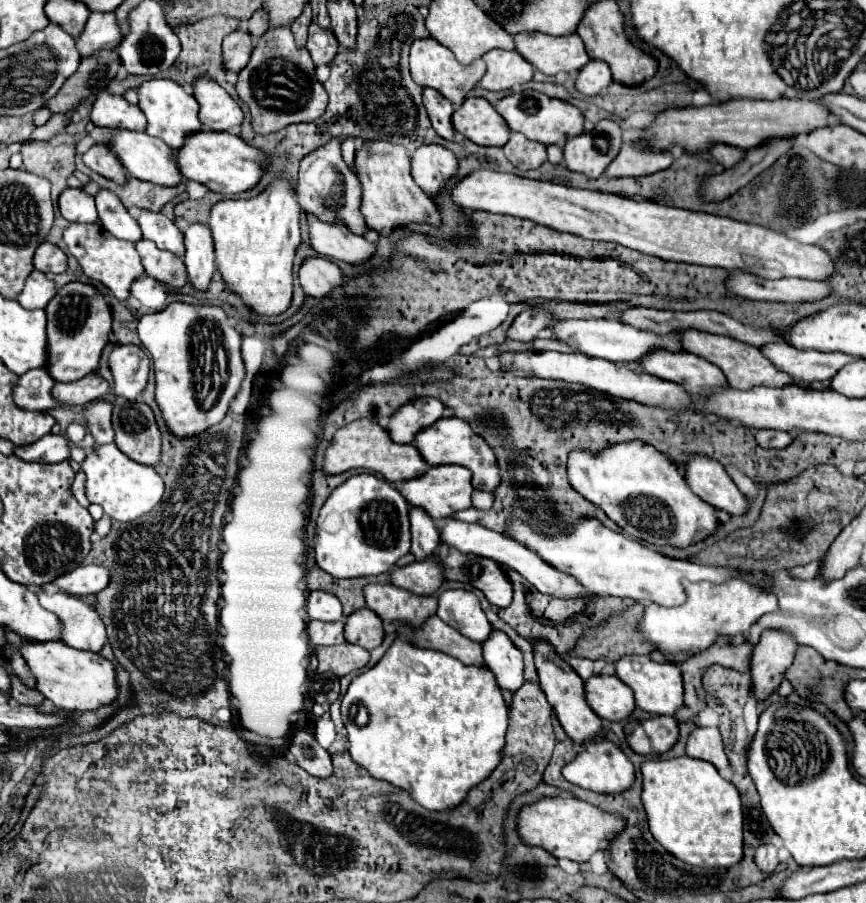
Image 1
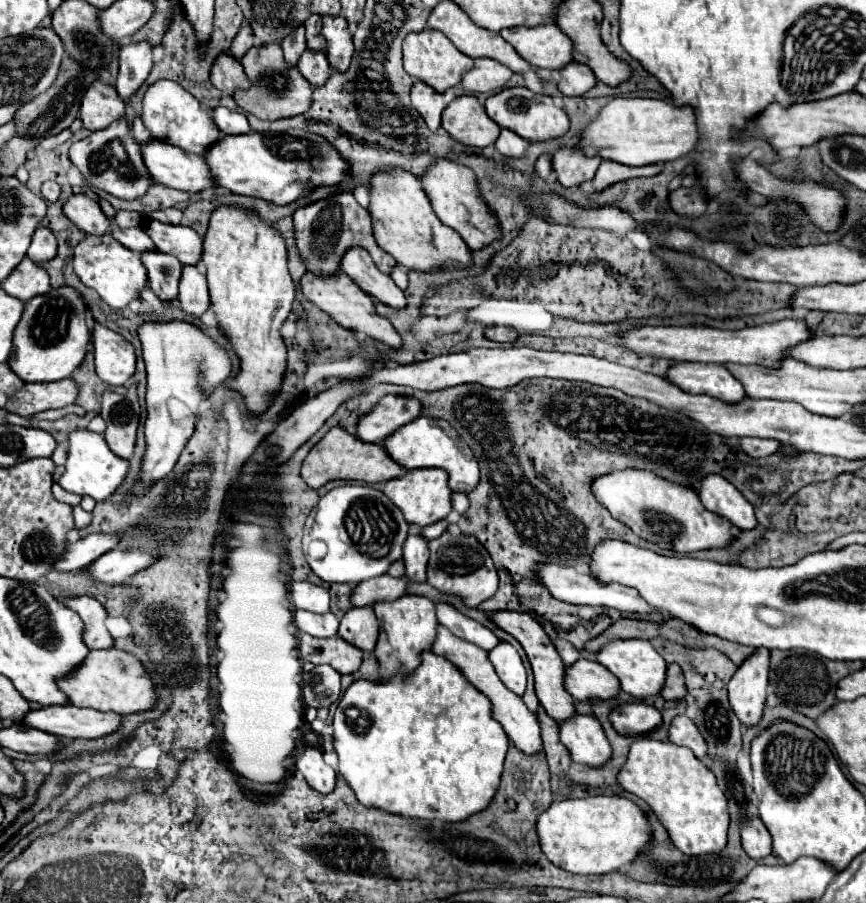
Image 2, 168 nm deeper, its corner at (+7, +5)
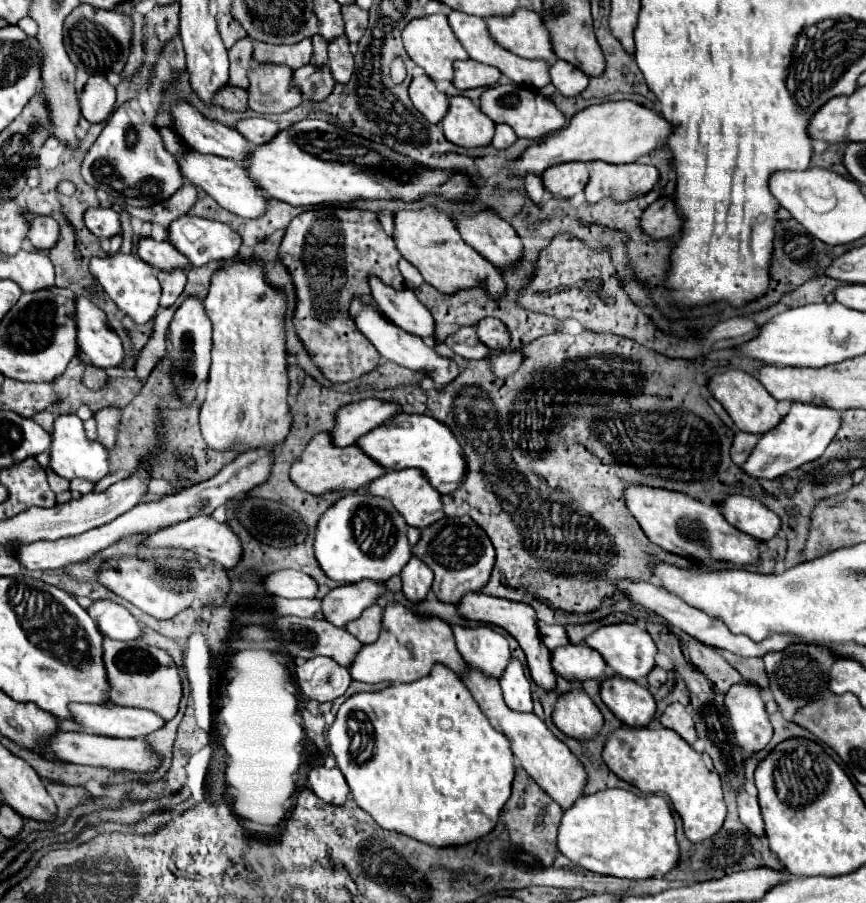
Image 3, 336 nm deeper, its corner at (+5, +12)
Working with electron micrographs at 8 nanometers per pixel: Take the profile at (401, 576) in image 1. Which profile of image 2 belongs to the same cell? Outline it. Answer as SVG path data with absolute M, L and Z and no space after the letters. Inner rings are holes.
M381 575L361 581L351 591L351 607L371 607L373 603L379 601L393 601L405 595L407 583L409 583L407 577L395 579L391 575Z

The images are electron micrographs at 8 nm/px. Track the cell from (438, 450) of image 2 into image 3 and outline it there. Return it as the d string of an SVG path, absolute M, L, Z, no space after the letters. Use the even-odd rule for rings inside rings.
M399 412L395 414L395 420L389 420L389 424L373 428L365 438L359 438L357 446L363 448L367 456L383 464L387 470L403 470L413 466L421 468L441 494L455 492L455 488L459 488L463 476L467 474L467 462L461 444L457 442L447 424L431 416Z

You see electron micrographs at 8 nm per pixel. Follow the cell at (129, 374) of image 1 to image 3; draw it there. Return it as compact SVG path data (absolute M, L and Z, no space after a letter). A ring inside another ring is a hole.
M83 296L77 298L77 344L79 344L79 350L89 356L91 364L95 364L103 370L119 368L123 358L125 358L123 342L117 336L117 332L107 324L105 312L101 308L97 308L91 300L83 298Z

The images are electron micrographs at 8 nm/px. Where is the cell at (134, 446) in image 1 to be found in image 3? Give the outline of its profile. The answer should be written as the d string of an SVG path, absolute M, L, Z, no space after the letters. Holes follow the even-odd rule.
M107 406L99 412L95 412L97 418L97 432L99 432L99 442L105 444L105 448L113 448L121 424L121 410L117 406Z

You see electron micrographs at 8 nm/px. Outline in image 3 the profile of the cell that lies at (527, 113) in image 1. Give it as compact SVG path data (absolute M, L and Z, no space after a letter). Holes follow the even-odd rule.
M505 84L505 86L491 86L481 94L481 110L493 120L493 122L505 122L509 124L519 138L537 140L547 136L549 132L561 130L565 126L563 112L545 96L537 94L531 88L519 86L519 84Z

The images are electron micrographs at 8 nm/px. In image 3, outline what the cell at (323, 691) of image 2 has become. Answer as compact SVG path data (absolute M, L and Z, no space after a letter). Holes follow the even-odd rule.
M317 656L295 668L295 680L307 698L317 702L331 702L345 694L351 676L349 670L335 664L335 660Z

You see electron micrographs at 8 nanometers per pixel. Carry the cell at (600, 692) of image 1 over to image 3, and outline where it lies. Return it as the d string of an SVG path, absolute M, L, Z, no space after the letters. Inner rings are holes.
M567 644L563 648L557 648L551 658L553 670L563 676L565 680L601 680L605 676L605 660L595 652L593 648L581 644Z

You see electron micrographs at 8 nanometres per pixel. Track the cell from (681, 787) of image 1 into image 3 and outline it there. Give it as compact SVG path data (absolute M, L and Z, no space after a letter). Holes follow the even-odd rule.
M619 728L603 748L607 768L621 780L645 794L667 794L673 808L683 820L685 836L691 842L703 842L715 836L727 814L721 780L707 754L695 752L677 732L667 728Z

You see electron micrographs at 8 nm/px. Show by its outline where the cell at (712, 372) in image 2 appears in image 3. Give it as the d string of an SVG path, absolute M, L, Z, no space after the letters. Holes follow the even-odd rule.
M727 370L723 374L713 374L707 382L707 390L711 396L721 402L721 406L727 410L727 414L733 418L735 426L743 432L761 432L765 434L767 430L775 428L779 424L781 416L777 412L777 400L759 384L759 380L743 370Z

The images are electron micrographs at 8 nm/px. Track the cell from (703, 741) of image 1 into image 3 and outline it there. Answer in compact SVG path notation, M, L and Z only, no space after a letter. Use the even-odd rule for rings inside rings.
M675 702L675 704L669 704L663 712L663 716L659 718L661 724L669 730L675 730L683 740L687 740L689 744L693 744L697 740L697 732L695 732L695 724L693 724L693 718L689 714L689 710Z

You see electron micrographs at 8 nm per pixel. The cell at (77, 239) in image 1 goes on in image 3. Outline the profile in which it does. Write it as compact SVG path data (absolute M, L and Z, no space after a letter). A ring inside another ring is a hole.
M115 252L115 254L107 254L103 258L97 258L97 256L91 258L89 272L103 286L103 290L117 304L117 308L121 312L129 314L137 324L143 324L155 316L155 312L159 308L161 288L159 288L159 280L157 280L157 270L151 264L143 262L141 258L137 258L133 254Z

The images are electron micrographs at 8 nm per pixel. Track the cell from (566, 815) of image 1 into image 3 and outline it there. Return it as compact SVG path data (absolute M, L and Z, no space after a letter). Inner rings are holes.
M619 788L581 796L567 808L557 830L557 848L577 866L631 880L665 876L679 858L675 820L665 798L637 796Z

